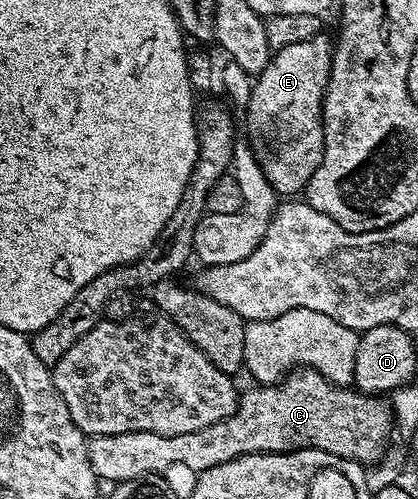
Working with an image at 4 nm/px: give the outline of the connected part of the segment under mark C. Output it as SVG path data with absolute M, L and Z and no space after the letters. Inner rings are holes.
M308 366L288 373L280 382L268 386L253 386L250 392L240 393L237 408L225 420L215 422L203 430L191 434L151 434L150 432L128 432L95 436L88 441L89 461L98 481L140 480L154 474L165 474L168 468L190 468L193 474L231 462L246 452L275 452L282 446L318 448L327 454L335 454L344 460L353 460L362 466L376 465L386 455L389 435L395 431L394 413L388 399L380 395L369 395L353 386L333 384L326 376Z

